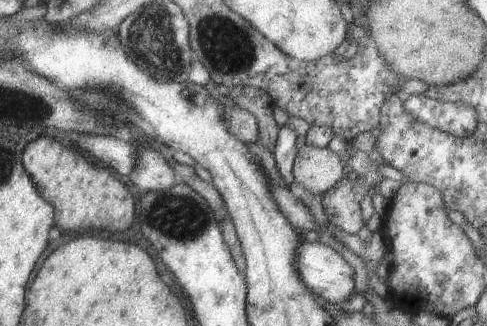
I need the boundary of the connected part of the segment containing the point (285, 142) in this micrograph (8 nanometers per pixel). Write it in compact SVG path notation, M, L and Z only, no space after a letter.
M283 125L278 129L277 140L272 154L275 160L275 169L277 169L279 177L283 180L284 187L289 187L294 181L291 169L297 152L295 148L296 141L295 132L289 129L287 125Z

